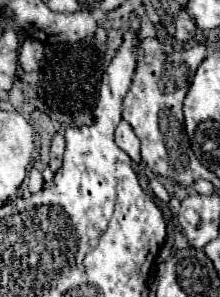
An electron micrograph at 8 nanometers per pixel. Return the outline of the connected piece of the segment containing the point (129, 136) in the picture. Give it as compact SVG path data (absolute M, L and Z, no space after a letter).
M121 122L115 130L115 142L121 150L125 150L129 154L129 158L133 162L141 162L141 156L139 156L139 138L135 136L135 132L131 130L131 126L127 122Z

